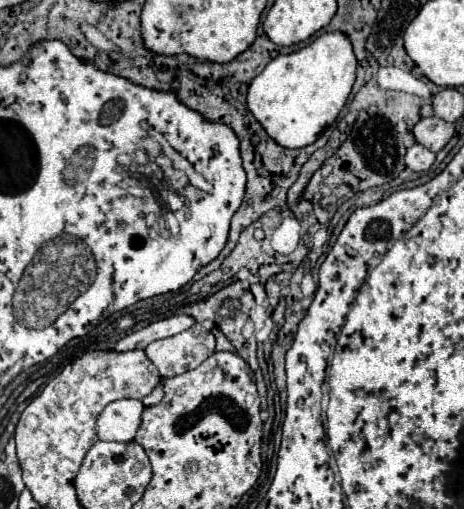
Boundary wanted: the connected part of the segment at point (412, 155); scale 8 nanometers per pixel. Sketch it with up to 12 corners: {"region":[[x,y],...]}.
{"region":[[414,144],[406,152],[406,166],[424,172],[434,164],[428,148]]}

